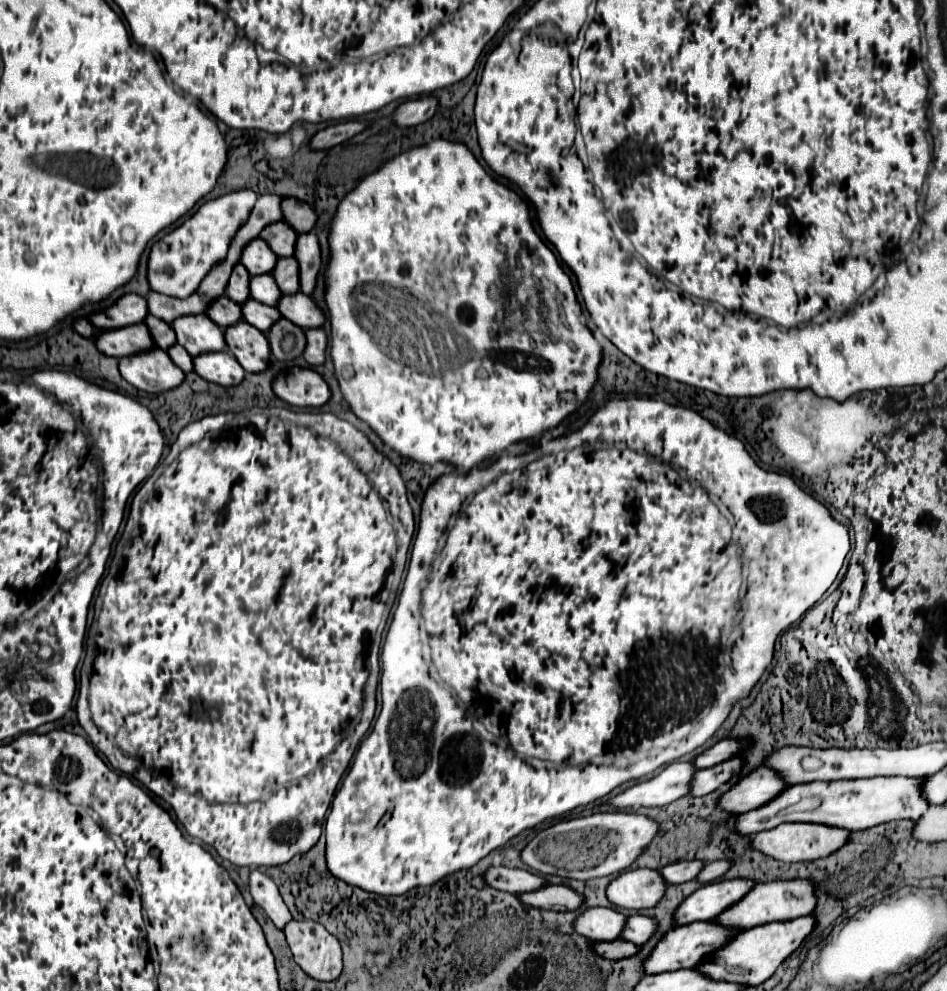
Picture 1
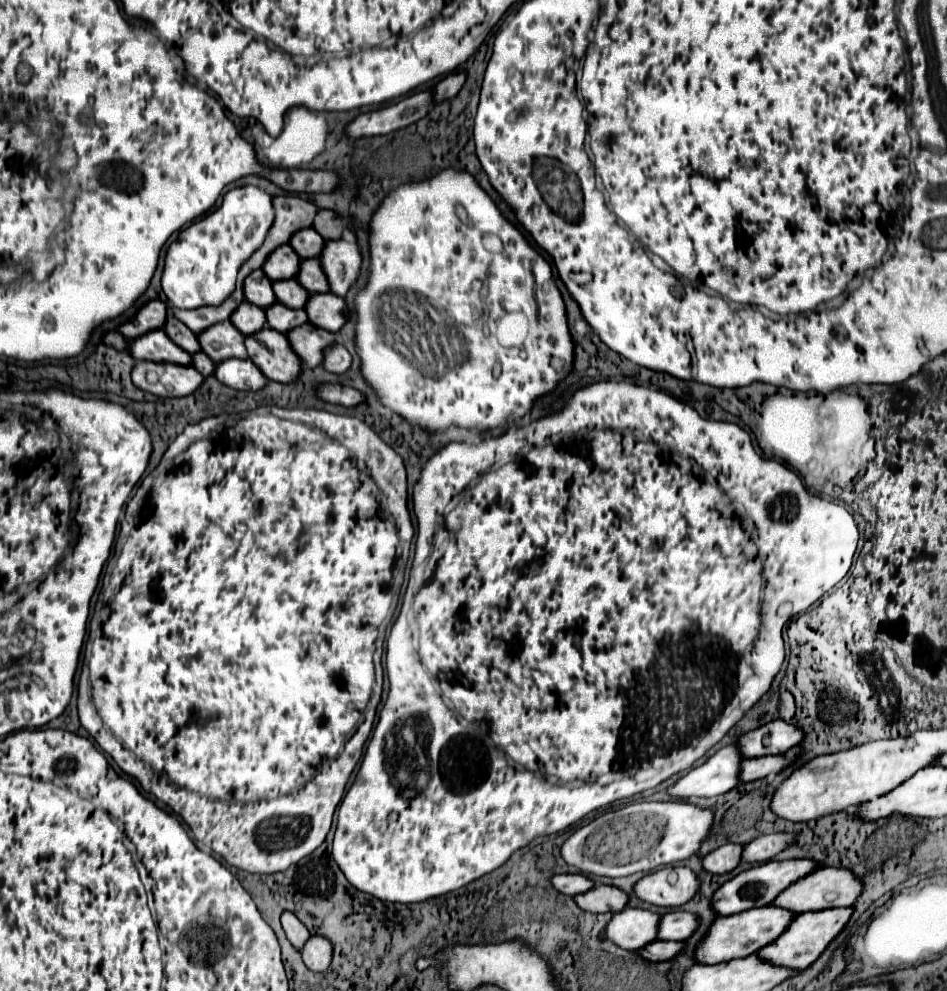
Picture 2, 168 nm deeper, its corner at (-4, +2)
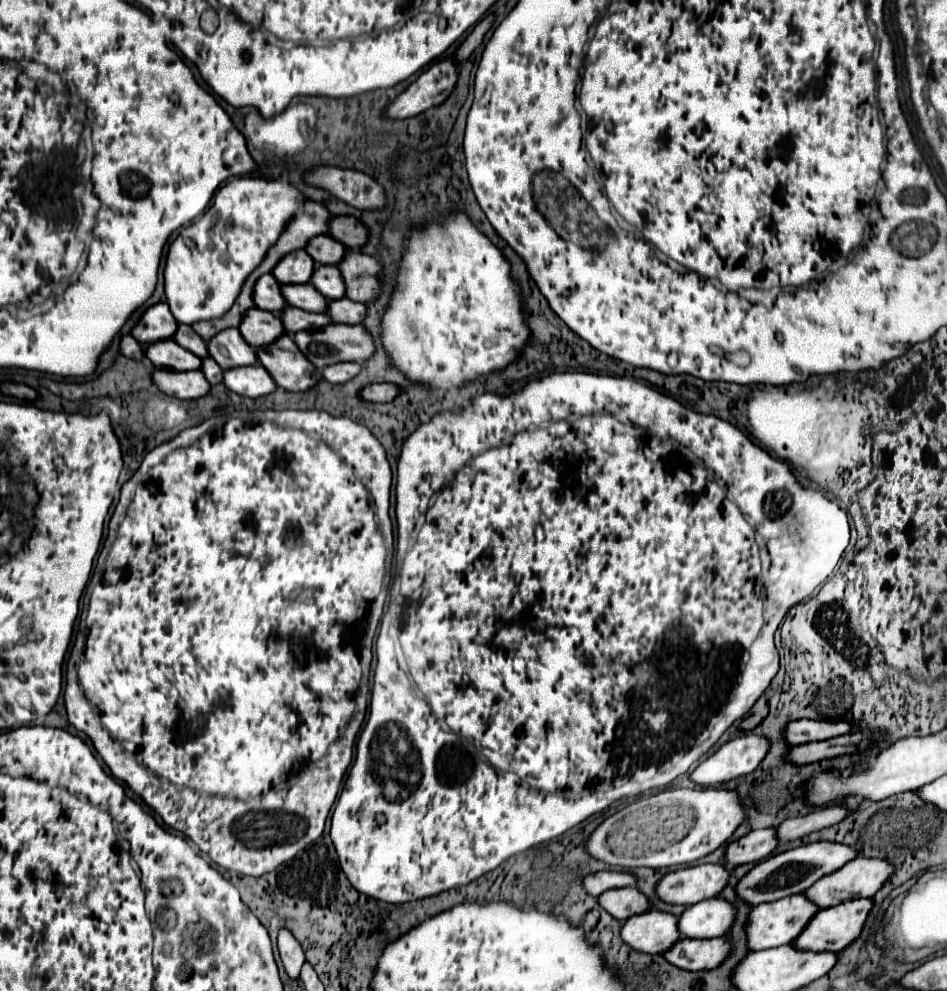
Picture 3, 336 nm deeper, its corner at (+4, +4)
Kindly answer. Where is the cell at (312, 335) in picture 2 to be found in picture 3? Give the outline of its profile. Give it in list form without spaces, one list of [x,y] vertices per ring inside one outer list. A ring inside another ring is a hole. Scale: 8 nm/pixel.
[[[330,324],[326,328],[320,330],[304,330],[304,332],[296,332],[294,340],[298,344],[298,348],[302,350],[302,354],[316,366],[316,368],[326,368],[338,362],[358,362],[362,364],[364,360],[372,358],[376,344],[374,344],[374,336],[362,326],[348,326],[348,324]]]

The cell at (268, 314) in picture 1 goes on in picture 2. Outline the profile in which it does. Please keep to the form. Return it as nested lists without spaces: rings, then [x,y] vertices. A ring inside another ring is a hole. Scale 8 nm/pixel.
[[[280,302],[272,304],[272,308],[266,308],[264,312],[266,312],[266,324],[278,332],[288,332],[308,322],[308,316],[304,314],[304,310],[292,310]]]

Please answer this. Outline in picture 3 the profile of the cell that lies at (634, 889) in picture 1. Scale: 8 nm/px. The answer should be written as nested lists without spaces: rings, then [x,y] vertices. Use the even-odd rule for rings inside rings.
[[[698,864],[666,874],[656,892],[664,902],[692,906],[700,900],[716,898],[726,888],[730,874],[730,868],[722,864]]]

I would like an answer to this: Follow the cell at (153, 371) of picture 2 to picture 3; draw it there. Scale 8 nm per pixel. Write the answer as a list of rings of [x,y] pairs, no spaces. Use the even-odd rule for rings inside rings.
[[[156,370],[154,384],[168,396],[178,400],[196,400],[210,392],[210,384],[200,370],[196,372],[172,372]]]

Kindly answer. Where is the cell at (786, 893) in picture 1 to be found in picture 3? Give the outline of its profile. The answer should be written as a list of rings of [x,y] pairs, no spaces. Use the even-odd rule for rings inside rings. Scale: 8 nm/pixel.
[[[858,856],[854,862],[848,862],[846,866],[842,866],[834,874],[820,878],[814,886],[810,886],[806,890],[806,896],[814,904],[818,904],[820,908],[830,908],[830,906],[836,906],[844,900],[854,900],[854,898],[872,898],[890,880],[892,874],[894,874],[894,866],[888,860]]]

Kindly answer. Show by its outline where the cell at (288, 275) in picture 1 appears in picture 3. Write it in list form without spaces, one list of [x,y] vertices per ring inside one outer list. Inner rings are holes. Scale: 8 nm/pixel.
[[[318,266],[314,270],[312,284],[328,300],[338,300],[338,298],[344,296],[344,278],[342,278],[338,266]]]

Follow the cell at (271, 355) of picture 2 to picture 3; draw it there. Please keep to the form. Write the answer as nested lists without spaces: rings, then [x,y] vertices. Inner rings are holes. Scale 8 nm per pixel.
[[[290,336],[278,338],[272,346],[264,346],[258,352],[258,360],[266,366],[276,384],[290,392],[306,392],[322,380]]]

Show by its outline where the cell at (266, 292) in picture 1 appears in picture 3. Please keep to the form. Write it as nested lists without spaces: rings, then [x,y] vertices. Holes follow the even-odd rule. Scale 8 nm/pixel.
[[[286,284],[282,286],[282,292],[290,306],[302,308],[306,312],[328,310],[328,298],[324,298],[312,284]]]

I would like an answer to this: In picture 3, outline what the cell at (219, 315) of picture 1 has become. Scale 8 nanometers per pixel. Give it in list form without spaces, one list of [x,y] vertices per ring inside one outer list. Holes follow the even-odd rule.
[[[248,310],[242,324],[240,324],[240,334],[244,336],[244,340],[248,344],[252,344],[254,348],[260,346],[268,346],[272,344],[276,338],[284,336],[284,324],[280,322],[278,314],[272,312],[264,312],[264,310]]]

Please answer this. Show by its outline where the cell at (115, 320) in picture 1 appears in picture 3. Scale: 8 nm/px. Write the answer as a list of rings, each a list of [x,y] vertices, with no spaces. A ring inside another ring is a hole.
[[[156,304],[144,312],[140,322],[132,330],[132,336],[140,344],[148,346],[148,344],[172,338],[172,334],[176,332],[176,326],[178,326],[178,322],[176,322],[176,318],[172,318],[172,312],[168,310],[168,306]]]

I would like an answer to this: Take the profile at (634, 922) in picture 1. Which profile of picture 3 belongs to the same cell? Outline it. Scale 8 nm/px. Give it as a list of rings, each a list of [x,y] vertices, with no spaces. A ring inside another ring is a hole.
[[[710,898],[686,908],[678,924],[686,938],[718,938],[732,928],[734,920],[734,904],[724,898]]]

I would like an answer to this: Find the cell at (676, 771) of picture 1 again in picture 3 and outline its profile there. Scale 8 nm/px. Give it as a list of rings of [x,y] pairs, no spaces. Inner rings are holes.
[[[748,734],[734,738],[708,756],[692,774],[690,780],[700,786],[718,786],[758,768],[770,750],[766,736]]]

